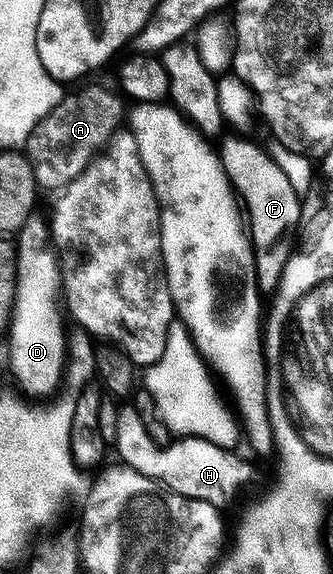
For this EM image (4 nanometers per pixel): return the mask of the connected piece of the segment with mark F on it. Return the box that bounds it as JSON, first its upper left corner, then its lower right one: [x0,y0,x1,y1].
[219,136,302,291]

